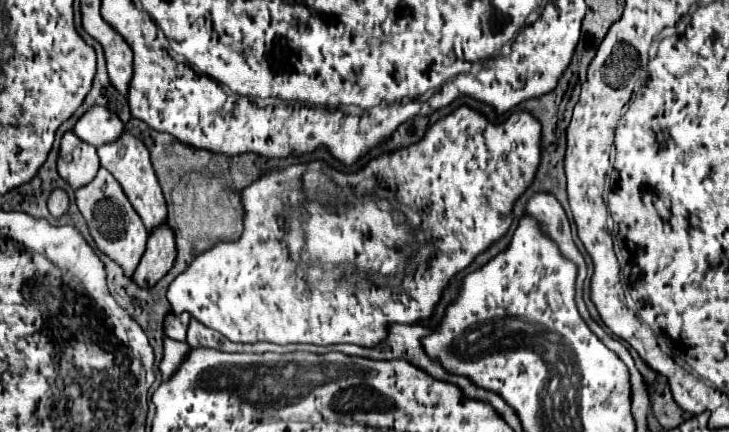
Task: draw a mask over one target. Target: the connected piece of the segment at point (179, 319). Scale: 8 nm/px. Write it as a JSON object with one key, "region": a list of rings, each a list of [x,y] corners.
{"region":[[[169,313],[165,317],[165,335],[169,339],[175,339],[175,341],[185,341],[187,327],[189,327],[189,319],[191,319],[189,313],[181,313],[181,315]]]}

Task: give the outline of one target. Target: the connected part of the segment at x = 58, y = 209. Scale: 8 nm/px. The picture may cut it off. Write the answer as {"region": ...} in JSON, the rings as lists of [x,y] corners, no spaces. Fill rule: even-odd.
{"region":[[[55,189],[55,191],[49,195],[49,201],[47,201],[47,205],[49,205],[49,211],[51,211],[51,215],[53,215],[53,217],[59,217],[59,215],[63,215],[63,213],[67,211],[67,207],[69,207],[67,193],[65,193],[63,189]]]}

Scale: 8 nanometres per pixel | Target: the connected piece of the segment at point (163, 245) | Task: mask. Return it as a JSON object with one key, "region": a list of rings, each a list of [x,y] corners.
{"region":[[[167,223],[157,225],[147,239],[147,249],[141,257],[139,267],[133,273],[133,279],[139,287],[153,287],[175,261],[175,233]]]}

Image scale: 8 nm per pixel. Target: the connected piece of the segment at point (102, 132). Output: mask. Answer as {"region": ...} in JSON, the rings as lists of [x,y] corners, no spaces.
{"region":[[[93,105],[75,125],[73,133],[85,143],[99,147],[117,139],[123,133],[123,123],[117,113],[105,105]]]}

